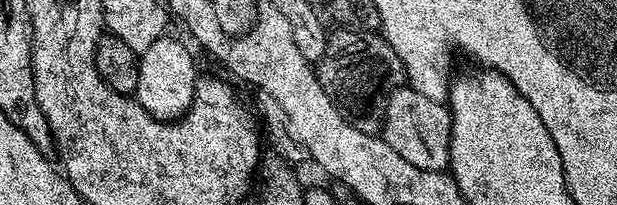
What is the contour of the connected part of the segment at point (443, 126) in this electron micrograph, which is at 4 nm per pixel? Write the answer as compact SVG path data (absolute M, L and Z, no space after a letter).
M403 87L394 89L384 104L384 141L411 164L436 171L447 169L452 133L452 117L447 107L439 100L426 98L418 88Z

